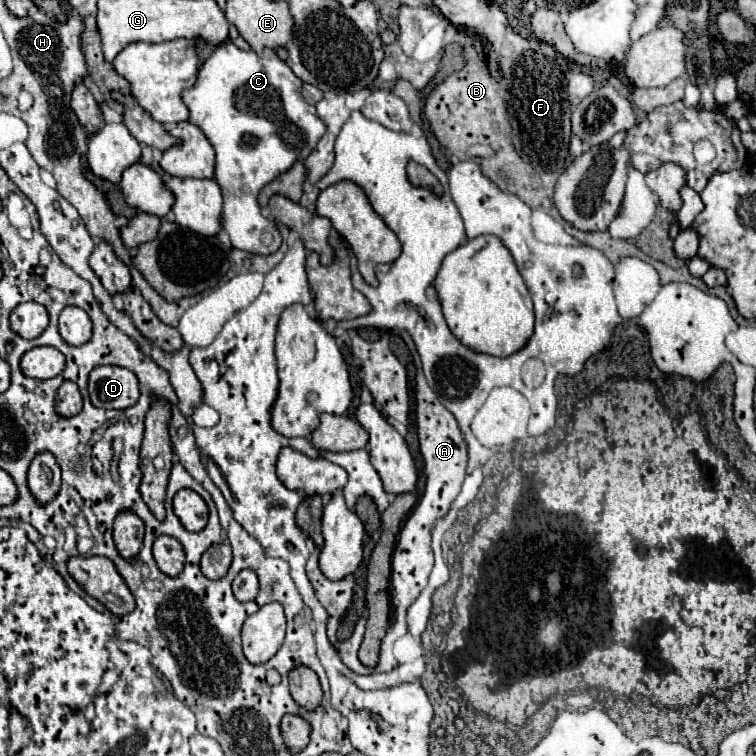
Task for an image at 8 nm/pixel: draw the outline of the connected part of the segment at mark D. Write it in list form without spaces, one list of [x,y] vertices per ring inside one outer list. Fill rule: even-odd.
[[[102,365],[90,373],[88,391],[92,405],[102,409],[128,409],[140,397],[138,379],[130,369]]]

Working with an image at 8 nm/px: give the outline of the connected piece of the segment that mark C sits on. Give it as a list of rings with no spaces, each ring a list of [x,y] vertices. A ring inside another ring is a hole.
[[[226,41],[204,61],[196,85],[182,91],[182,99],[190,109],[188,121],[202,129],[216,151],[214,179],[224,195],[222,225],[236,249],[270,255],[282,243],[276,225],[260,213],[258,193],[288,171],[296,159],[306,159],[326,131],[300,89],[302,79],[294,75],[274,49],[264,49],[262,55],[256,55]],[[262,115],[272,115],[272,121]]]

